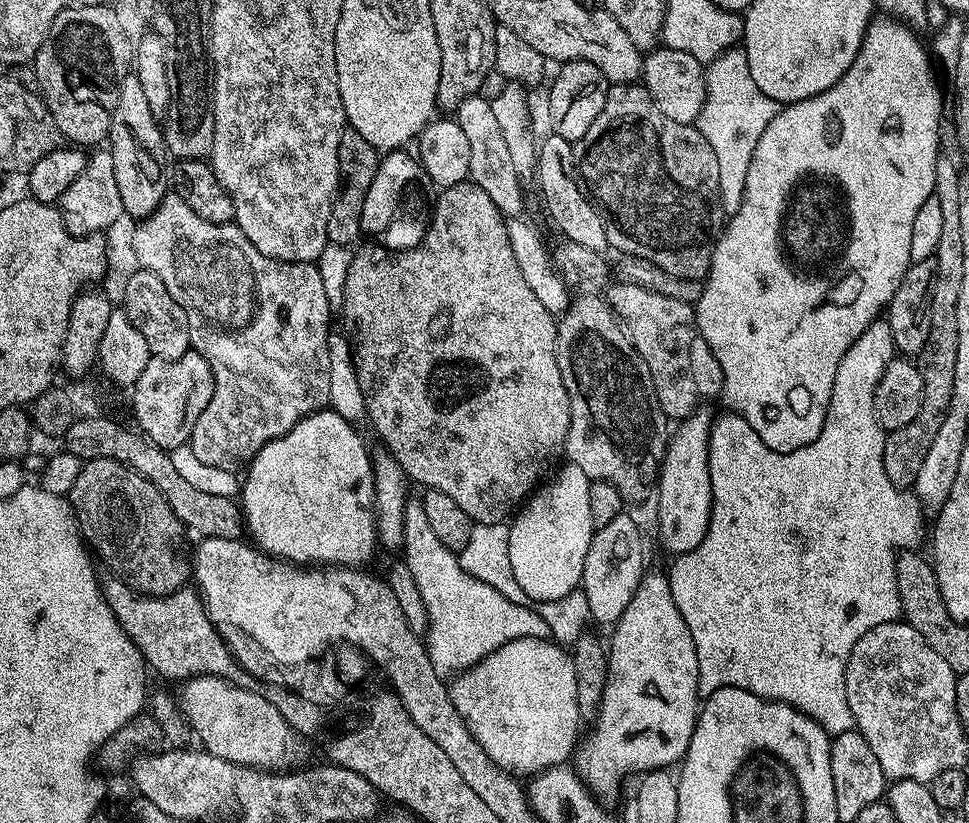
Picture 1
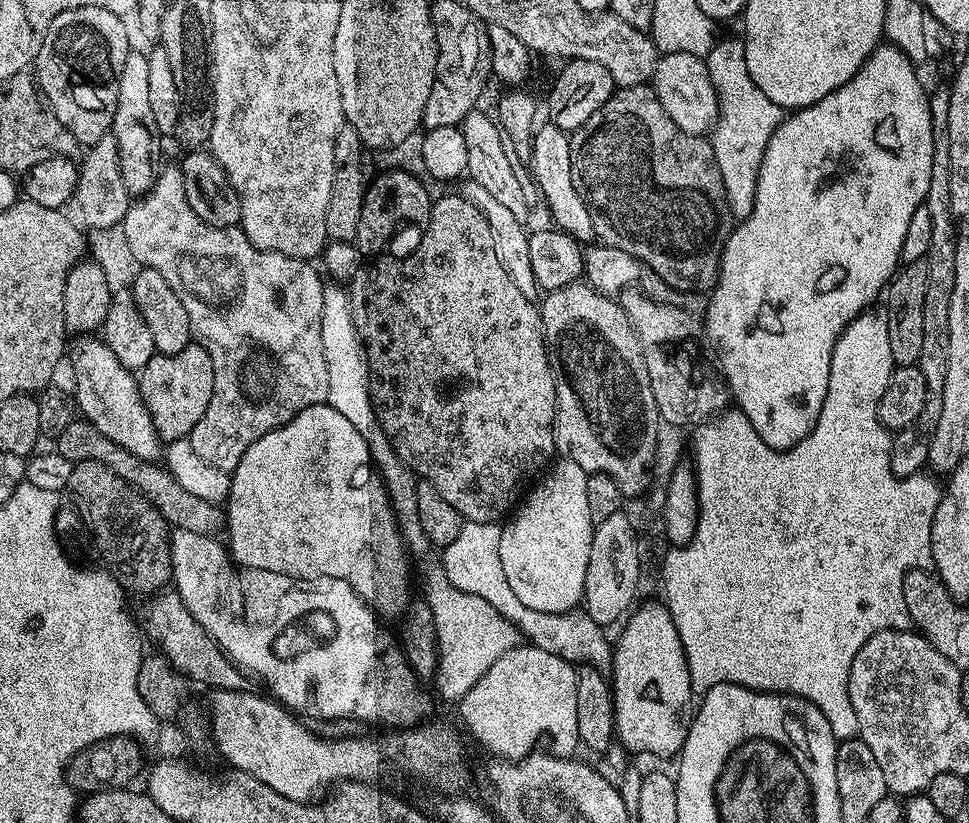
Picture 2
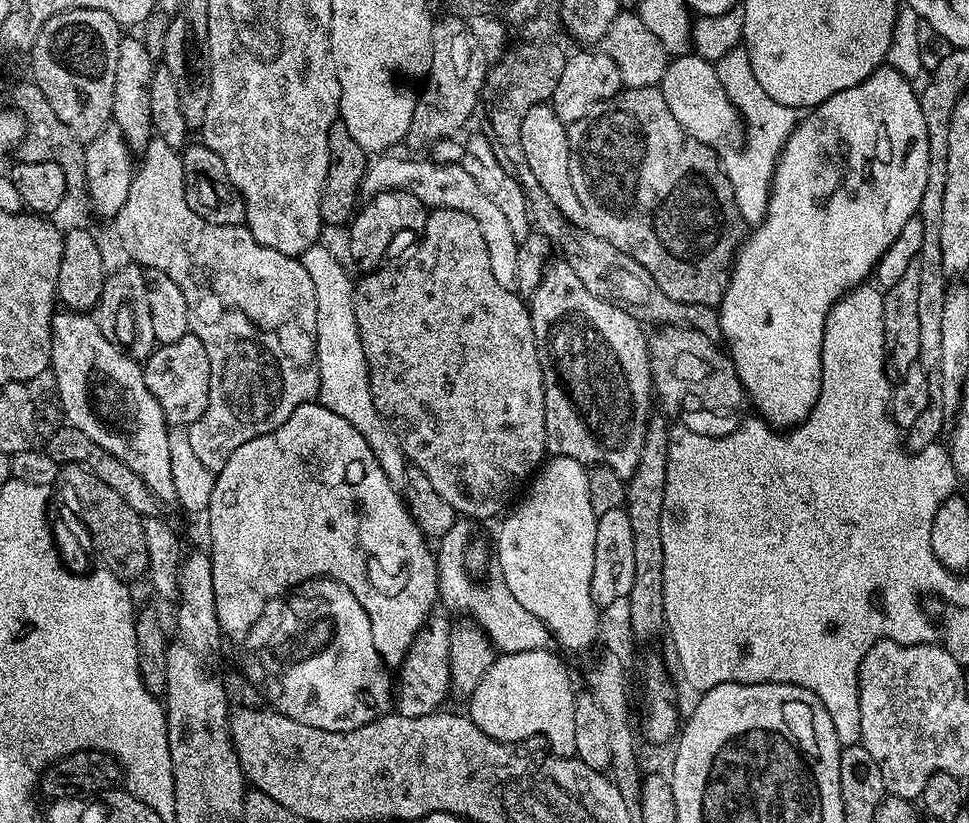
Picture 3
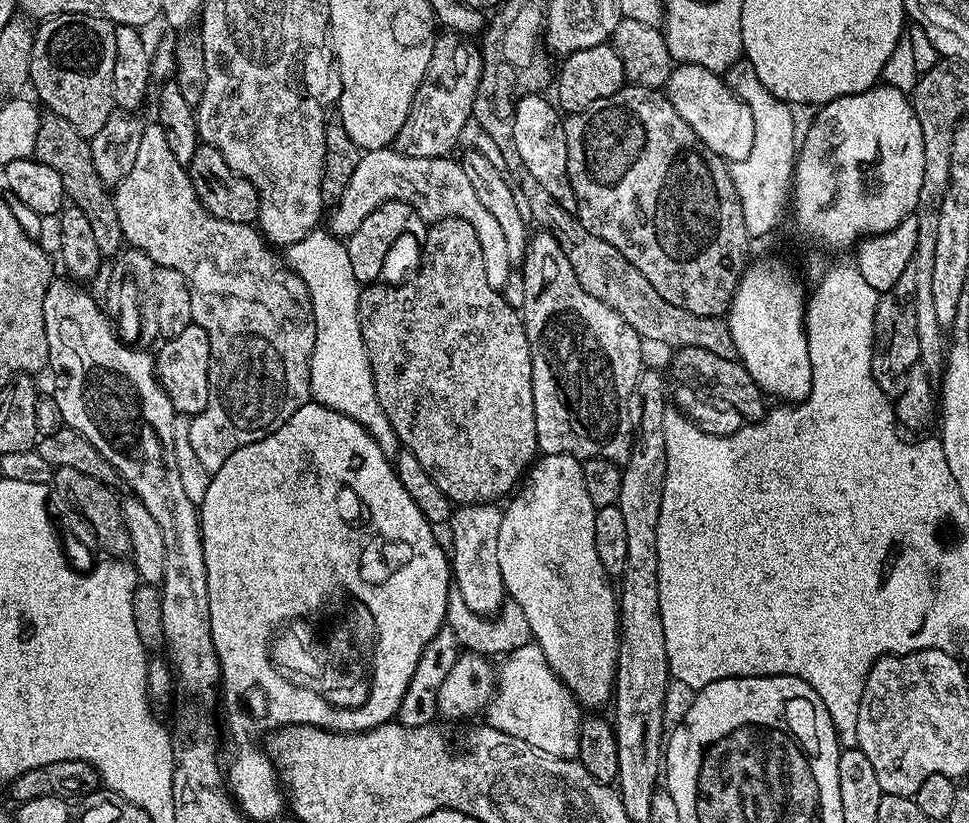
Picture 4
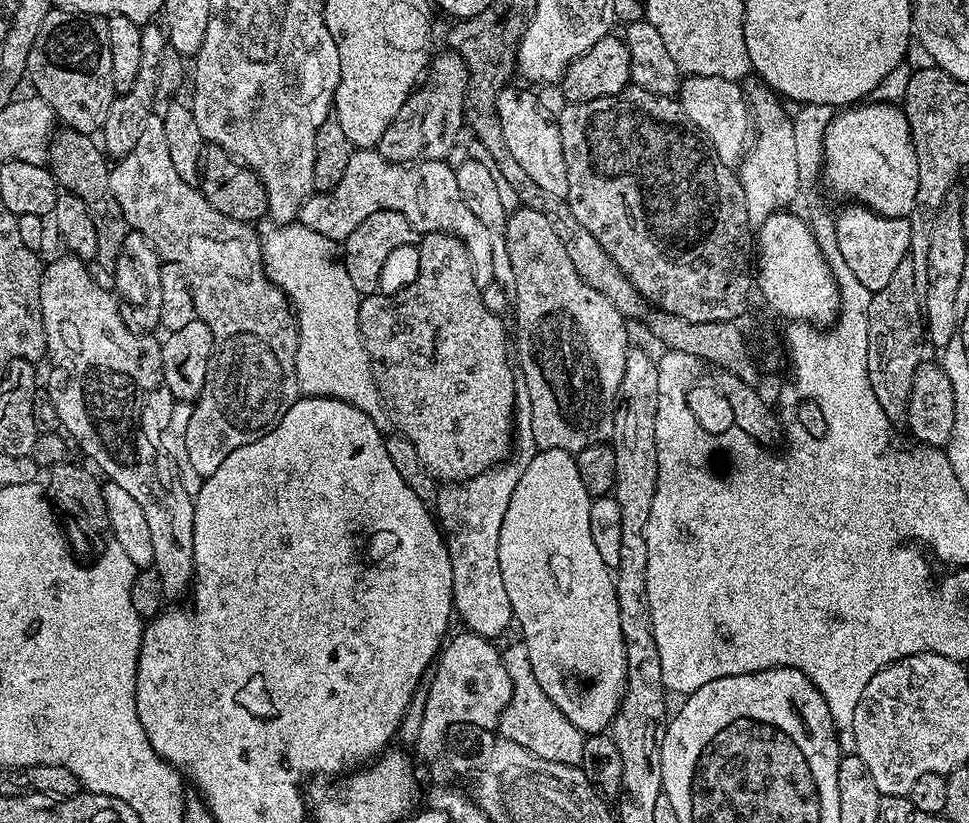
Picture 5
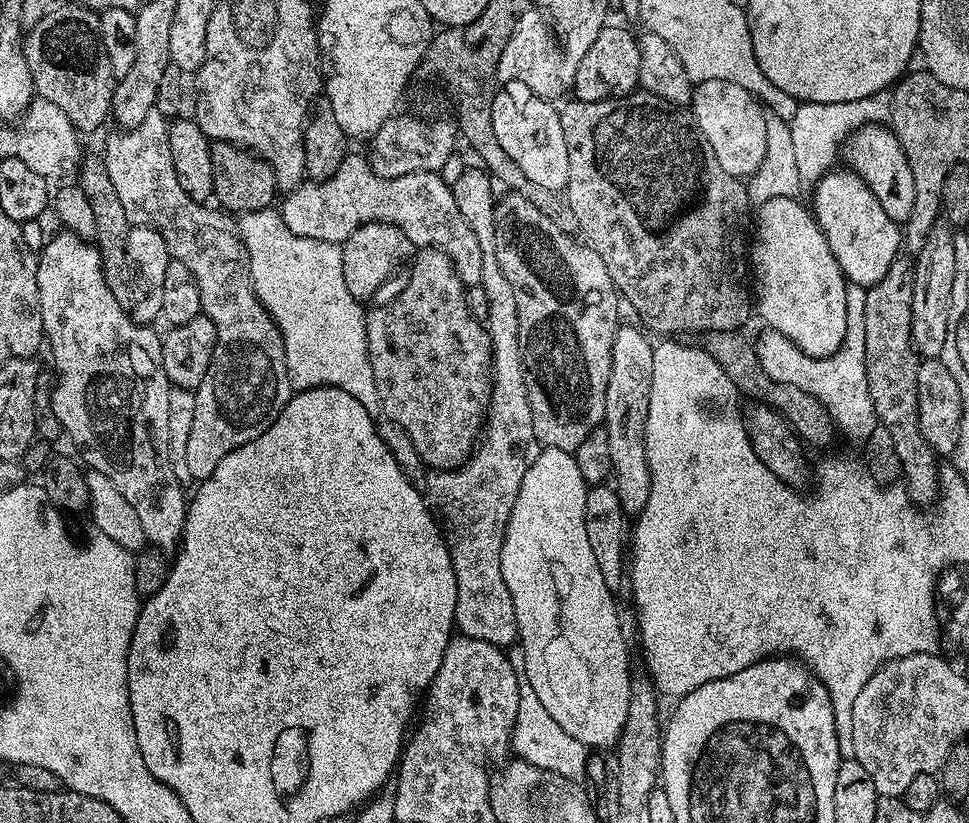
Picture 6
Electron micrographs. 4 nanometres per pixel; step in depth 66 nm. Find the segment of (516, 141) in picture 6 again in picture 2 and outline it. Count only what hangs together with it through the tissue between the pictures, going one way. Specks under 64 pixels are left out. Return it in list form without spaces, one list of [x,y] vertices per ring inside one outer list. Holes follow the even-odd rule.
[[[551,122],[541,123],[532,133],[532,151],[530,153],[530,171],[538,190],[542,190],[546,206],[550,206],[551,223],[557,229],[574,237],[579,242],[596,240],[594,222],[590,210],[574,187],[574,174],[570,170],[570,136]]]

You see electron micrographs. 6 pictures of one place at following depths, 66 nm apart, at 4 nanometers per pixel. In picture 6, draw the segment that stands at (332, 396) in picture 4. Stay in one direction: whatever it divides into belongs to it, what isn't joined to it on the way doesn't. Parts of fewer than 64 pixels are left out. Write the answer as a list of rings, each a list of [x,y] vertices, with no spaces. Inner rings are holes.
[[[275,207],[257,212],[245,212],[239,217],[240,242],[246,253],[248,279],[256,297],[268,309],[284,339],[284,361],[293,389],[341,388],[358,398],[373,418],[381,415],[378,386],[374,386],[374,370],[370,366],[370,354],[366,342],[366,308],[361,301],[346,290],[346,278],[342,278],[342,250],[340,245],[322,242],[314,238],[302,238],[284,225]]]

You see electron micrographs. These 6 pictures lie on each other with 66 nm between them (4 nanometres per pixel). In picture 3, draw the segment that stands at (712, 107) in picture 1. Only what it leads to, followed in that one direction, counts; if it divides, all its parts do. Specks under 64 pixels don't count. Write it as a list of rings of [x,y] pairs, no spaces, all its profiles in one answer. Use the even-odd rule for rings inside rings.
[[[744,47],[726,50],[726,54],[722,54],[722,58],[714,63],[718,82],[722,82],[726,98],[730,98],[742,121],[742,132],[744,128],[744,145],[737,152],[723,153],[726,178],[730,178],[734,202],[738,202],[738,214],[742,214],[745,225],[755,226],[766,218],[772,175],[786,138],[796,129],[798,112],[790,106],[782,106],[782,102],[774,102],[774,98],[770,98],[770,94],[766,94],[766,90],[758,86],[758,78],[754,78],[754,70],[750,66],[750,54]]]

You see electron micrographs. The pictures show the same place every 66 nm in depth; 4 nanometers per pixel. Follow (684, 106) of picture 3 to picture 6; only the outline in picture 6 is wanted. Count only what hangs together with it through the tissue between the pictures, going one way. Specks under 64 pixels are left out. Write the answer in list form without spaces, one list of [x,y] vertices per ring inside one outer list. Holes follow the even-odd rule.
[[[702,82],[692,89],[691,119],[704,141],[714,150],[714,158],[718,158],[722,170],[731,176],[747,178],[762,166],[766,154],[765,115],[759,99],[734,82]]]

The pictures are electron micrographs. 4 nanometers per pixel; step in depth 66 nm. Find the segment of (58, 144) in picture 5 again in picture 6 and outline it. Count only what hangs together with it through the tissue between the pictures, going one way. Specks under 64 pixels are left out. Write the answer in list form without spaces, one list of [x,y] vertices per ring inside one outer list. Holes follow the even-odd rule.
[[[85,155],[81,159],[78,183],[86,198],[90,198],[90,206],[94,206],[94,219],[98,225],[94,243],[102,258],[106,286],[110,286],[110,294],[118,298],[118,306],[126,310],[131,309],[132,286],[126,266],[126,238],[130,225],[126,218],[126,210],[122,210],[122,202],[118,202],[118,194],[114,194],[114,182],[110,182],[110,174],[106,174],[106,166],[99,155]]]

